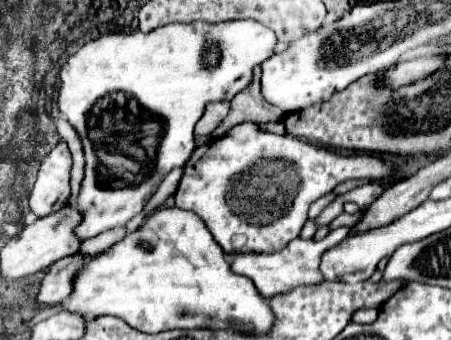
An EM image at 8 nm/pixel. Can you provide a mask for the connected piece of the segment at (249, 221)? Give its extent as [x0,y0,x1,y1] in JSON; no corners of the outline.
[174,122,396,254]

